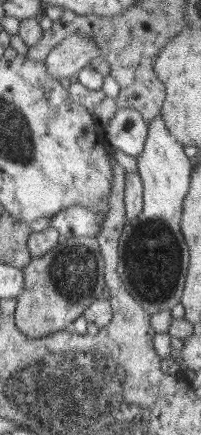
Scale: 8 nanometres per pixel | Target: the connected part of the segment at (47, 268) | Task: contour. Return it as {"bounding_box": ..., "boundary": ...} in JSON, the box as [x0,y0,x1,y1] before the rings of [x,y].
{"bounding_box":[16,236,105,340],"boundary":[[[93,236],[61,237],[60,242],[45,256],[31,258],[23,271],[25,289],[16,301],[16,326],[29,336],[29,340],[38,340],[59,330],[71,328],[72,323],[84,314],[84,310],[98,298],[101,298],[105,284],[105,260],[102,259],[98,240]]]}

